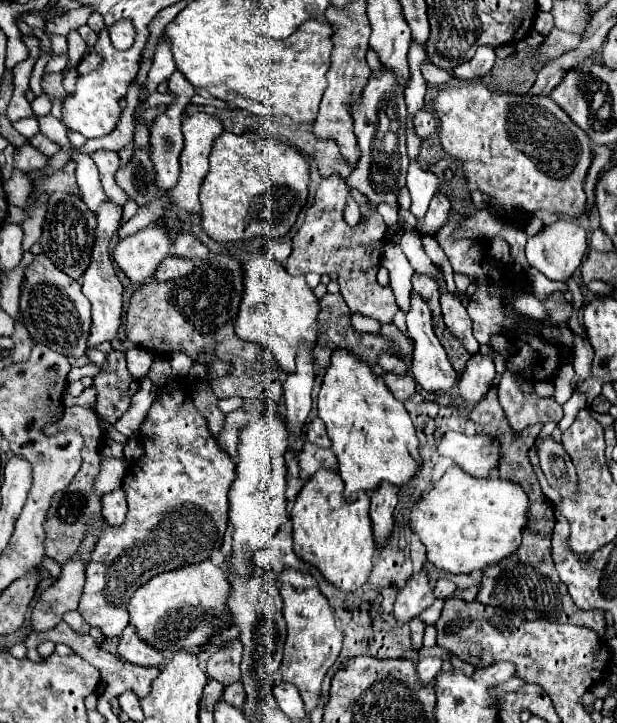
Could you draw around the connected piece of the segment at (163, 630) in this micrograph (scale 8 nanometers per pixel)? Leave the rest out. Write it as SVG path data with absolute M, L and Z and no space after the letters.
M202 561L192 567L160 573L160 575L152 577L150 581L146 581L142 587L138 587L134 591L134 595L128 599L126 607L128 607L128 615L130 615L130 625L136 627L136 635L144 643L148 643L150 647L154 647L158 651L180 651L180 649L188 649L188 647L200 647L206 643L208 635L212 635L214 631L220 631L222 627L228 627L226 621L230 619L230 615L224 611L228 609L226 599L228 599L230 591L232 591L232 587L230 587L224 571L220 567L216 567L212 561Z

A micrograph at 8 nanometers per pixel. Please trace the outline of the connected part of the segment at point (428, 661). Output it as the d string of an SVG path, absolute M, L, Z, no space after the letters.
M420 657L418 659L418 675L424 683L430 683L440 673L442 659L438 657Z

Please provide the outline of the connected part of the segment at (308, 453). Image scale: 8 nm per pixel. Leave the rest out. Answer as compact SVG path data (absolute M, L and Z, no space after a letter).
M306 441L298 463L300 463L300 469L308 473L308 477L316 475L322 469L330 469L330 471L338 469L336 457L332 457L332 451L330 449L322 449L318 445L310 445L310 441Z

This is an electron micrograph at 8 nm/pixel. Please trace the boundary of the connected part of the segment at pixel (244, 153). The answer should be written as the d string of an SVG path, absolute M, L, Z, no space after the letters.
M224 131L214 141L210 171L204 177L204 183L200 187L202 227L216 241L240 241L250 237L280 239L292 229L300 209L306 205L308 185L310 185L308 161L300 151L296 151L288 143L258 135L258 133L250 133L250 131L242 135Z

